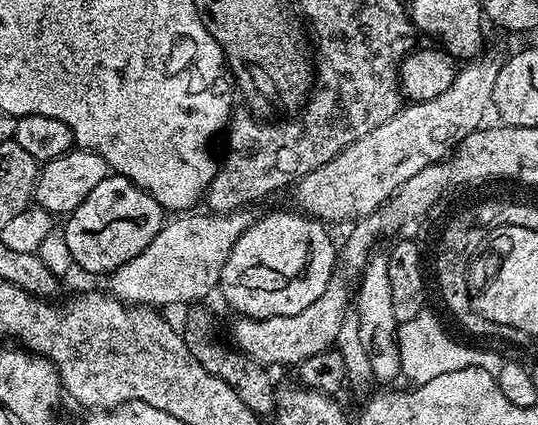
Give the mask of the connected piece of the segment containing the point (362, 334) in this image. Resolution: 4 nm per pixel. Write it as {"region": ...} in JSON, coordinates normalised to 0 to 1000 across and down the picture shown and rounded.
{"region":[[[693,591],[667,642],[669,671],[658,687],[658,722],[665,734],[667,793],[688,842],[688,864],[701,896],[738,892],[745,882],[738,795],[740,746],[727,692],[721,607],[712,591]]]}

